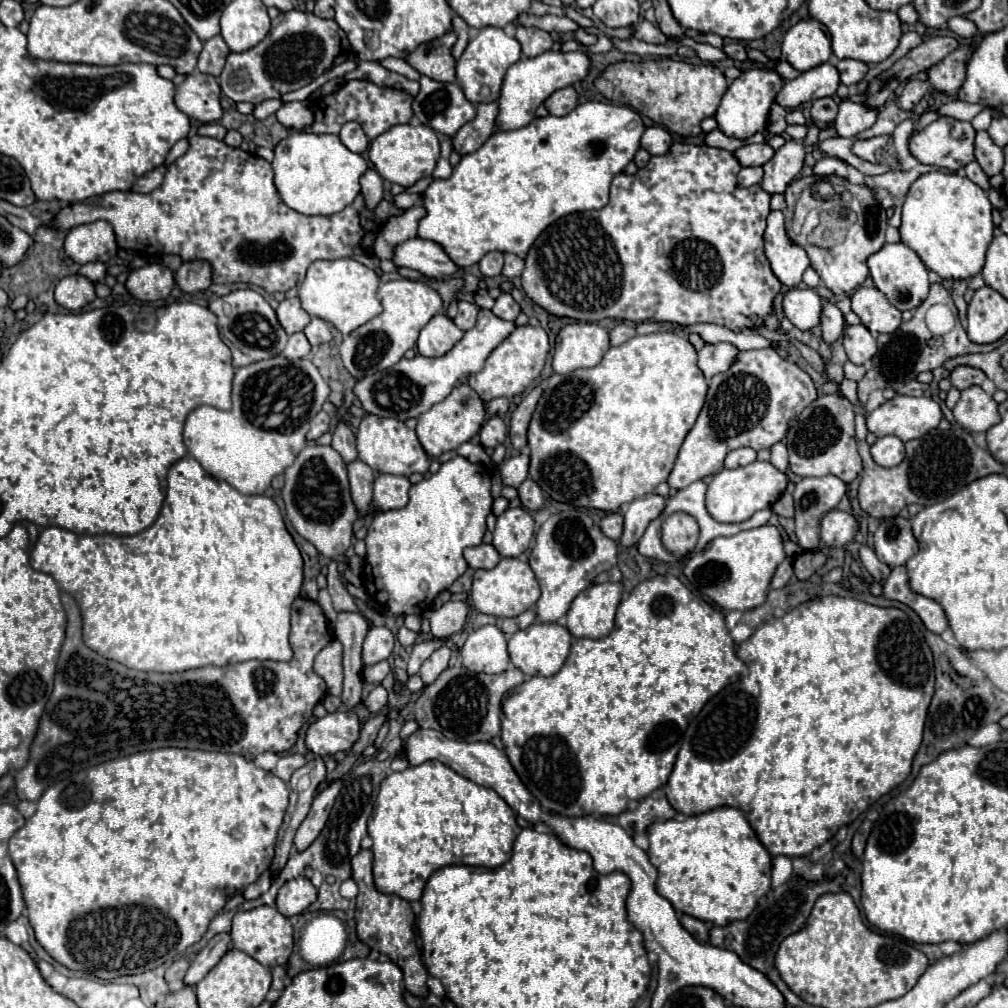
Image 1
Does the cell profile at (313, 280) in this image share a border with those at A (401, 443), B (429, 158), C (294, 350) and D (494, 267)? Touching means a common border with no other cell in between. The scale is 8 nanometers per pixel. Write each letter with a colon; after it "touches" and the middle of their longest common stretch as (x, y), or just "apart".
A: apart
B: apart
C: apart
D: apart

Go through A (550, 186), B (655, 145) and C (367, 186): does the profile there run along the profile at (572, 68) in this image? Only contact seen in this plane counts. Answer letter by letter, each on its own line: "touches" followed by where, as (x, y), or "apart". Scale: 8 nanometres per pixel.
A: touches (517, 127)
B: apart
C: apart

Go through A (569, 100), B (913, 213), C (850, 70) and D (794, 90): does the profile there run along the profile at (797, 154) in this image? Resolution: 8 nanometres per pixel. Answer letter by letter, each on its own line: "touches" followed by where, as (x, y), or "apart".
A: apart
B: apart
C: apart
D: apart

